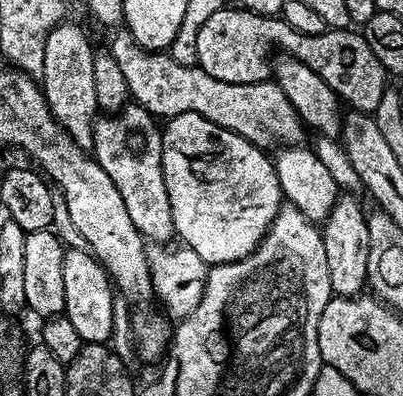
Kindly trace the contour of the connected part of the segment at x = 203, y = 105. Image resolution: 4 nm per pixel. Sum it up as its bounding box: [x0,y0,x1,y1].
[108,28,306,148]

